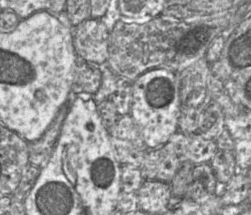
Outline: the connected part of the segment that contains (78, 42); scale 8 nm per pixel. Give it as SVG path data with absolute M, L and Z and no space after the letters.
M90 17L73 28L73 46L78 59L98 66L106 65L109 35L101 20Z

